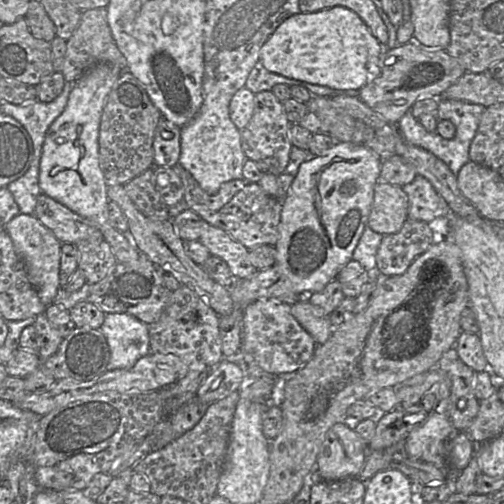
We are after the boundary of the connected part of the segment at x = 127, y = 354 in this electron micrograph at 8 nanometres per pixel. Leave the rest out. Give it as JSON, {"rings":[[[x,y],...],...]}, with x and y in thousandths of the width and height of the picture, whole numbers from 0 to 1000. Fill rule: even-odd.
{"rings":[[[210,623],[198,655],[218,696],[212,736],[258,732],[298,698],[296,645],[258,623]]]}

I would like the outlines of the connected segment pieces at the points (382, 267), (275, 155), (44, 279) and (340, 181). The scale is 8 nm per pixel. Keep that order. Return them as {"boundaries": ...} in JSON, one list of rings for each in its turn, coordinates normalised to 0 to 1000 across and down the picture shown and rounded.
{"boundaries":[[[[806,435],[798,452],[758,472],[746,502],[746,540],[756,550],[796,546],[869,474],[857,444]]],[[[542,181],[506,187],[506,212],[494,244],[476,258],[480,298],[490,315],[504,319],[520,343],[548,349],[565,343],[575,317],[579,284],[573,274],[575,244],[565,228],[560,204]]],[[[38,423],[8,448],[8,454],[22,470],[30,496],[44,512],[56,552],[71,573],[79,595],[91,609],[105,603],[119,569],[117,538],[123,482],[69,427]]],[[[671,282],[645,308],[617,312],[595,327],[560,397],[554,474],[546,486],[546,528],[591,585],[607,587],[641,575],[698,516],[700,498],[728,446],[756,329],[758,319],[742,300],[724,288],[687,282]]]]}

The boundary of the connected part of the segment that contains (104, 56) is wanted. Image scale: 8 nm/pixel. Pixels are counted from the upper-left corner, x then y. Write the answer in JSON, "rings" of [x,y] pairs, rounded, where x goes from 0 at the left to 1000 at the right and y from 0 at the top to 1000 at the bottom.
{"rings":[[[210,16],[167,20],[161,40],[143,71],[133,79],[131,103],[121,145],[131,163],[149,161],[183,129],[212,123],[230,129],[242,141],[252,137],[252,121],[232,93],[212,44]]]}

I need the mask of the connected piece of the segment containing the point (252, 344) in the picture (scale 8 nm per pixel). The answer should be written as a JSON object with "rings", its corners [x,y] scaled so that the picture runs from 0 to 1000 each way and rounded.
{"rings":[[[516,593],[486,611],[478,698],[498,702],[506,718],[532,742],[546,748],[585,742],[619,710],[627,688],[629,683],[619,667],[579,625],[575,605]]]}

